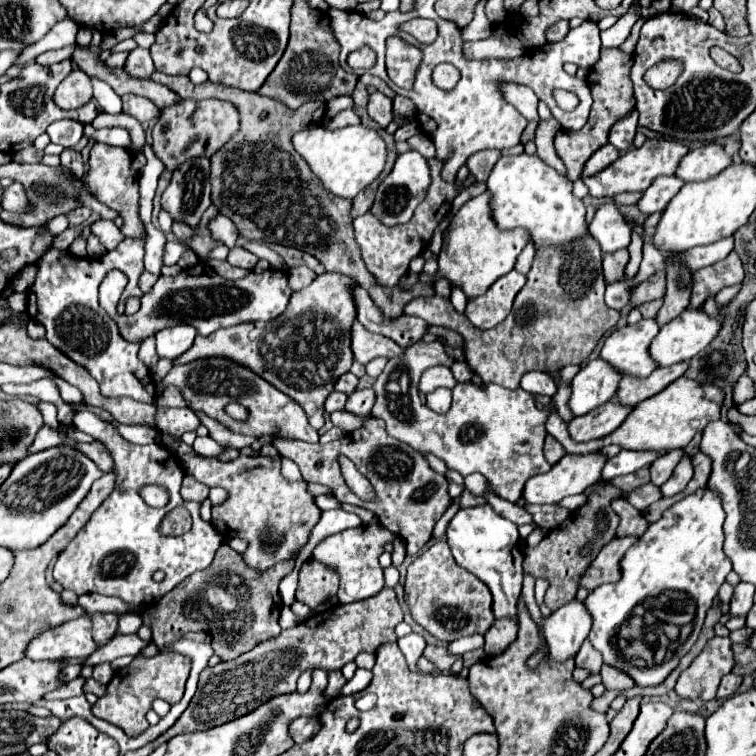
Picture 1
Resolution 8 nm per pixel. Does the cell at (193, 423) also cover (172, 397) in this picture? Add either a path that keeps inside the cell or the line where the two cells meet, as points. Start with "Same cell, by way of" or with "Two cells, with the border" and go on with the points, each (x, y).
Two cells, with the border (157, 406), (174, 408), (189, 407)

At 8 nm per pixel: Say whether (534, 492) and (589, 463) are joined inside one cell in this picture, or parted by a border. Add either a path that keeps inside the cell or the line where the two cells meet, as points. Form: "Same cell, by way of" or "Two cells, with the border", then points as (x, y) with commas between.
Same cell, by way of (571, 471)

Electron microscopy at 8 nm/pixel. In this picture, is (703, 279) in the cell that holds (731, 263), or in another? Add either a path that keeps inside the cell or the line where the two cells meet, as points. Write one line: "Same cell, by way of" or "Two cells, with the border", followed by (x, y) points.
Same cell, by way of (720, 277)

